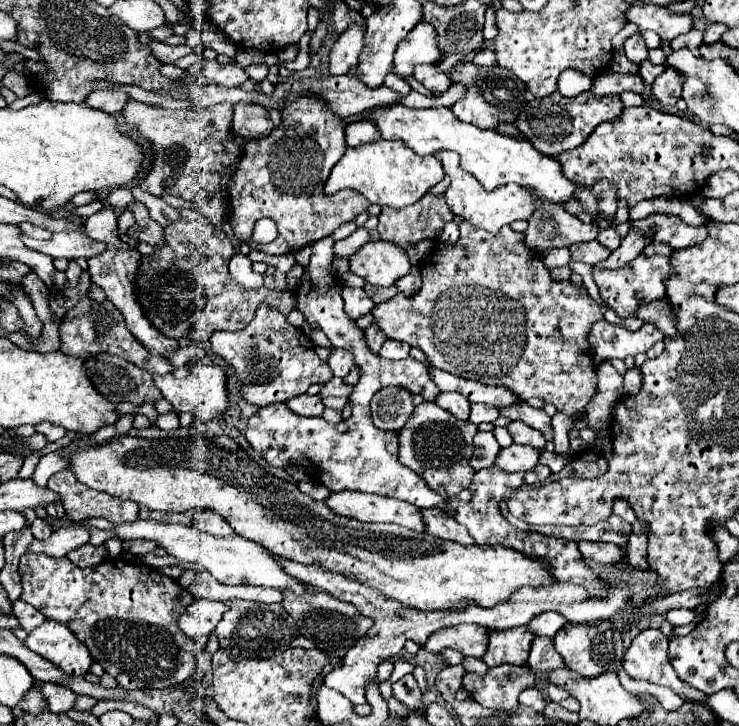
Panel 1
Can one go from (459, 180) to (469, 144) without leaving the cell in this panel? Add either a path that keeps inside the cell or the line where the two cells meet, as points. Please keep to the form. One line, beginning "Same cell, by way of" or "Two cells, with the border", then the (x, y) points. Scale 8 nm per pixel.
Two cells, with the border (434, 155), (441, 151), (457, 152), (461, 158), (460, 166), (472, 174), (472, 176), (475, 176), (476, 180), (486, 190), (495, 190), (499, 186)

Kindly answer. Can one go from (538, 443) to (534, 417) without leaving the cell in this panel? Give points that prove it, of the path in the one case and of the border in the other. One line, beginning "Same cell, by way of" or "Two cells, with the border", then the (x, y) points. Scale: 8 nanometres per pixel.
Two cells, with the border (512, 421), (520, 420), (520, 422), (524, 422), (526, 426), (539, 430), (544, 435), (544, 438), (547, 441)

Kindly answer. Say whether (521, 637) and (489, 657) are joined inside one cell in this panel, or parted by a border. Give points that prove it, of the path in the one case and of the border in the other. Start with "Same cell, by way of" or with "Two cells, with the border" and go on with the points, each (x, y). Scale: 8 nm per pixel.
Same cell, by way of (491, 646)

